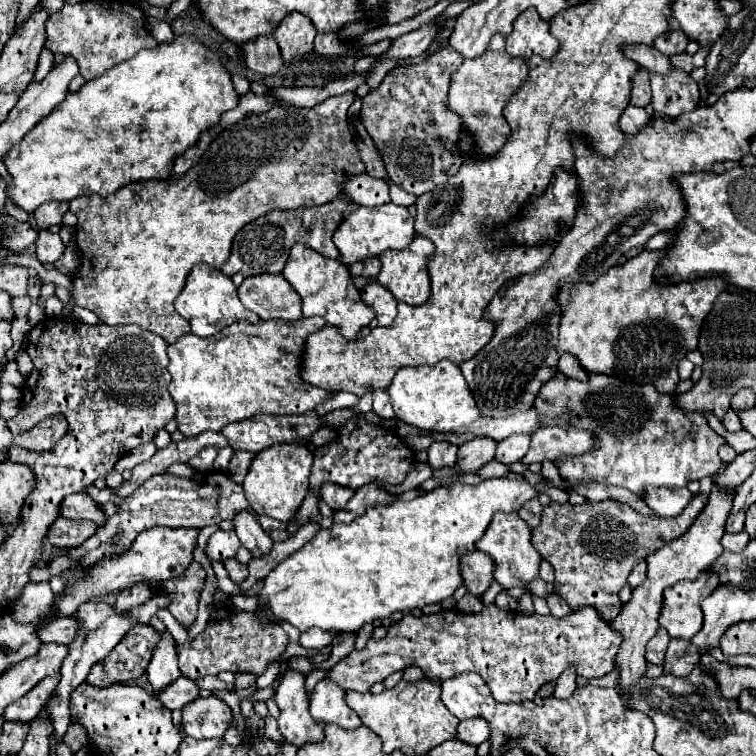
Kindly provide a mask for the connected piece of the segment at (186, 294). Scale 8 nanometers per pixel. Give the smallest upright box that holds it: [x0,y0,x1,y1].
[174,264,260,338]

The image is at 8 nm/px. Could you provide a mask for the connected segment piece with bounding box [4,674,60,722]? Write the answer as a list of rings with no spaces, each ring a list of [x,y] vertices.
[[[60,674],[40,680],[26,696],[22,696],[20,700],[16,700],[14,704],[10,704],[4,710],[4,718],[14,720],[14,722],[32,722],[32,718],[36,718],[38,712],[48,702],[48,698],[58,682],[60,682]]]

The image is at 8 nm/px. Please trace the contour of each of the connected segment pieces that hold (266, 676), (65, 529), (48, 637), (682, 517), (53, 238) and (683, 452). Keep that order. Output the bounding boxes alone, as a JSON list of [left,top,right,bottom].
[[256,658,282,690],[48,516,96,548],[40,618,76,644],[532,494,708,620],[34,230,64,264],[534,372,724,496]]

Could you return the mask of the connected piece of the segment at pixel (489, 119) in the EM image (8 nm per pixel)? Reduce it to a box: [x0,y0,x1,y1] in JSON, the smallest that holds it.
[448,34,528,156]

